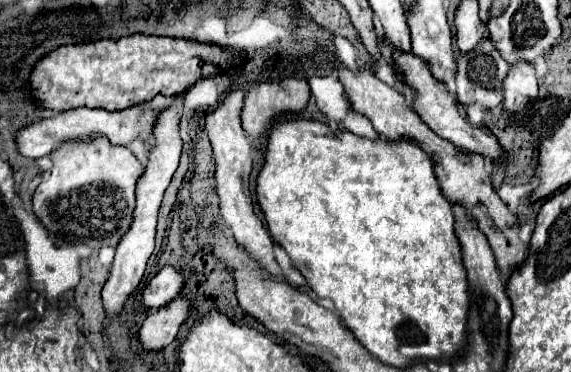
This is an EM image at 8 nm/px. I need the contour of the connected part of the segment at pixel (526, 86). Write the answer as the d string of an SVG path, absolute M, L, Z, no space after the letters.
M518 60L510 66L504 78L504 108L516 112L530 104L538 94L538 82L530 62Z

